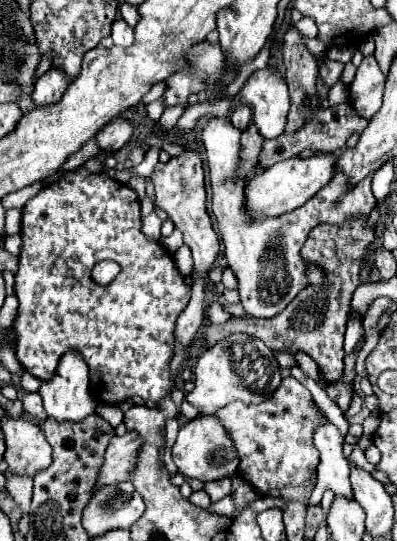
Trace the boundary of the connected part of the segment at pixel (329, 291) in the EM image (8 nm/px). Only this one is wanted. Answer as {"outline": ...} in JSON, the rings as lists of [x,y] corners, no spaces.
{"outline":[[[367,216],[347,220],[345,224],[319,224],[309,232],[307,242],[301,248],[301,258],[323,270],[323,286],[303,288],[281,314],[269,320],[257,320],[253,317],[229,318],[225,324],[209,324],[207,346],[217,344],[219,340],[229,338],[231,334],[245,332],[249,336],[261,338],[271,350],[289,354],[301,350],[309,354],[323,370],[325,380],[329,384],[337,382],[343,376],[343,336],[351,310],[351,296],[361,284],[361,268],[367,260],[369,250],[373,248],[373,242],[375,230],[367,224]]]}

